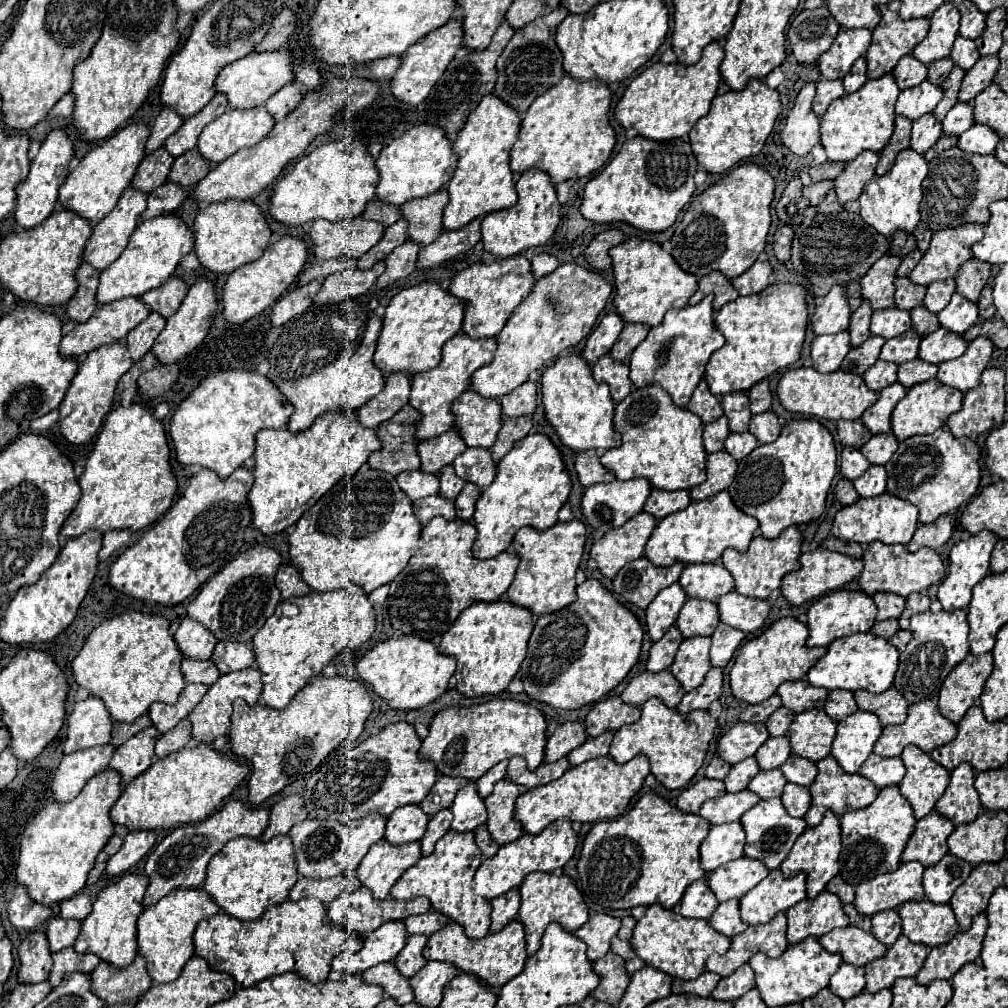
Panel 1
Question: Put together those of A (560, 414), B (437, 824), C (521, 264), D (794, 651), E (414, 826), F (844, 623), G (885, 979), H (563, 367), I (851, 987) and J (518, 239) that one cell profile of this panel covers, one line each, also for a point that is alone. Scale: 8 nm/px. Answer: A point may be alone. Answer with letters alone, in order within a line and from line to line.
A H
B
C
D
E
F
G
I
J

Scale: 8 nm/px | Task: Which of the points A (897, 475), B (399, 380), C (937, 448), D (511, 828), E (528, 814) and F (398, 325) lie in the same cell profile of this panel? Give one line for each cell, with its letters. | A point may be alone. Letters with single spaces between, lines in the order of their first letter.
A C
B
D
E
F

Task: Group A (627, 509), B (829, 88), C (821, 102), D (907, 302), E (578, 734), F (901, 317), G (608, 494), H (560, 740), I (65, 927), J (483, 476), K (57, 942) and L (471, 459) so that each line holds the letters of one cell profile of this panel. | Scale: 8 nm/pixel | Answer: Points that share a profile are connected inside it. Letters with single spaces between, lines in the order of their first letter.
A G
B C
D
E H
F
I K
J L

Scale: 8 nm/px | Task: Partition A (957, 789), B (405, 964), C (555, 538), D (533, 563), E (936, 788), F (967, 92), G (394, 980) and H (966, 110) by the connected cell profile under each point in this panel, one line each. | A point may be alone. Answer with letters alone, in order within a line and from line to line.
A
B
C D
E
F
G
H

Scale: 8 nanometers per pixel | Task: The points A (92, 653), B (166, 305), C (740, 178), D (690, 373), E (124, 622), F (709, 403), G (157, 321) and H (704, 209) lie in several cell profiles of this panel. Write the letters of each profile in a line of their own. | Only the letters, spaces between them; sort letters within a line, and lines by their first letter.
A E
B
C H
D
F
G

